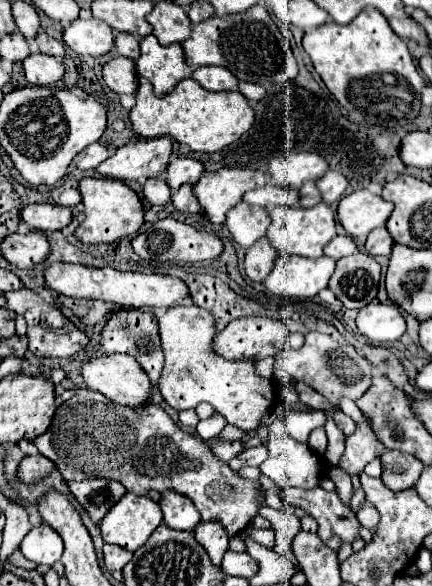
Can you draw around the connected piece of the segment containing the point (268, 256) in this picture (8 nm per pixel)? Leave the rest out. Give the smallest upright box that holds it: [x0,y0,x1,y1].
[245,238,277,282]

